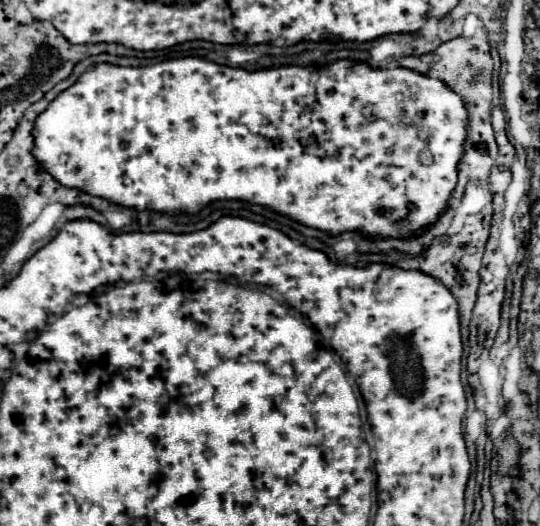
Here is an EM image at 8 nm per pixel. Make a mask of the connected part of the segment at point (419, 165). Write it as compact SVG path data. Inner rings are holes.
M175 58L157 62L153 66L143 68L121 68L99 64L87 70L75 86L61 92L43 114L39 114L33 136L37 162L49 170L49 174L69 188L85 190L93 196L107 198L121 206L131 206L137 210L157 210L157 212L199 212L205 204L215 200L247 200L253 204L263 204L281 212L305 226L313 226L325 230L329 234L341 234L347 230L359 230L369 236L399 236L407 238L417 234L423 226L437 220L441 210L445 210L449 194L457 184L457 162L463 156L465 142L465 122L467 110L459 94L449 90L441 80L417 74L405 68L393 70L371 70L365 64L353 64L347 60L339 60L331 64L331 68L301 68L301 66L283 66L275 70L257 70L249 72L243 68L219 66L215 62L203 58ZM313 138L323 150L325 156L311 156L303 152L303 140Z

